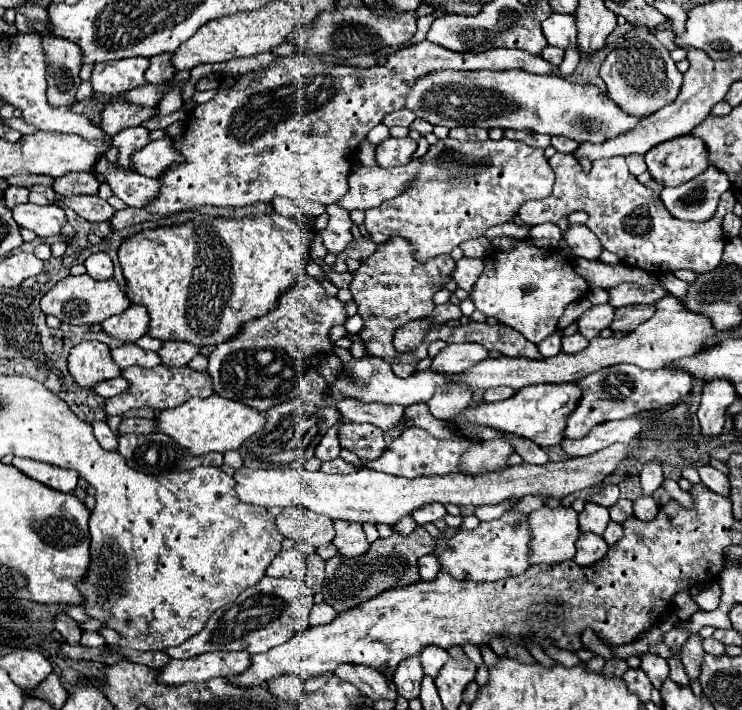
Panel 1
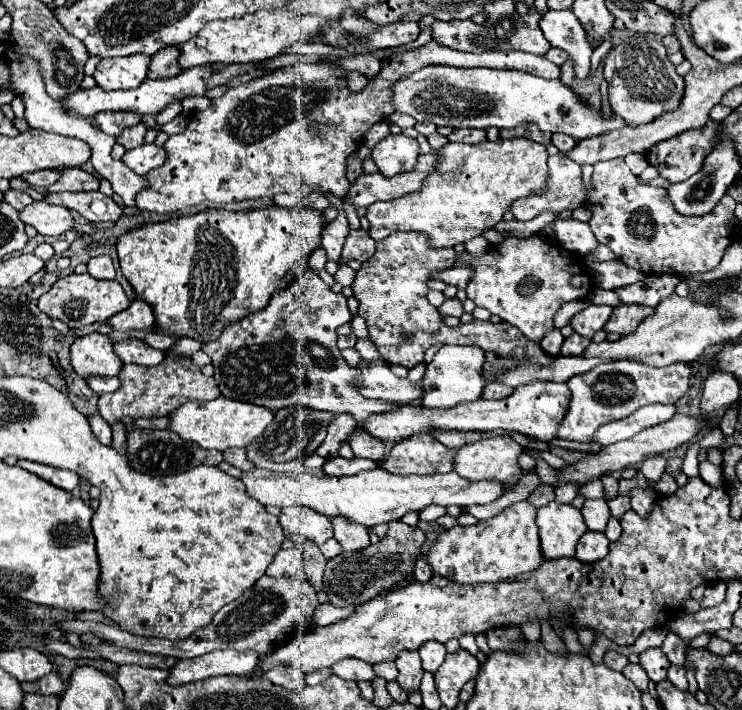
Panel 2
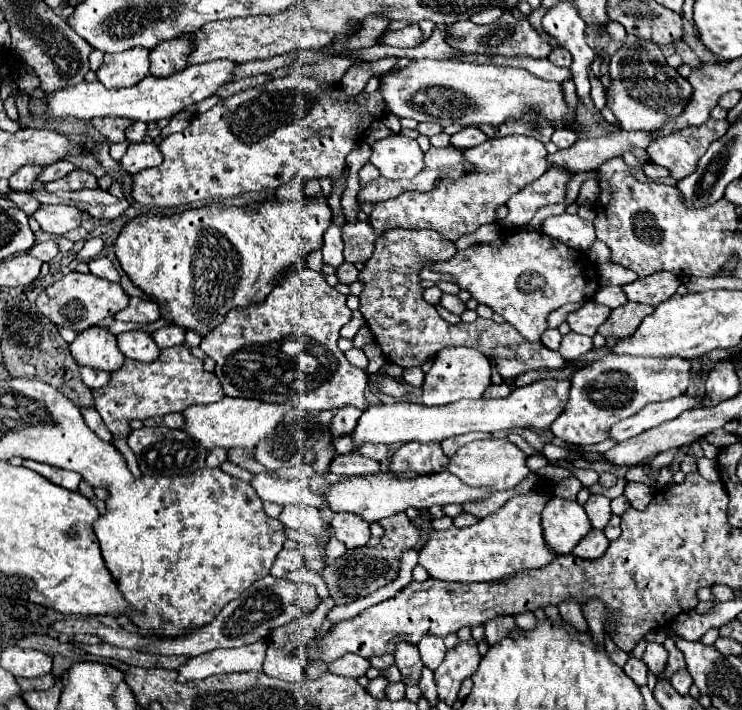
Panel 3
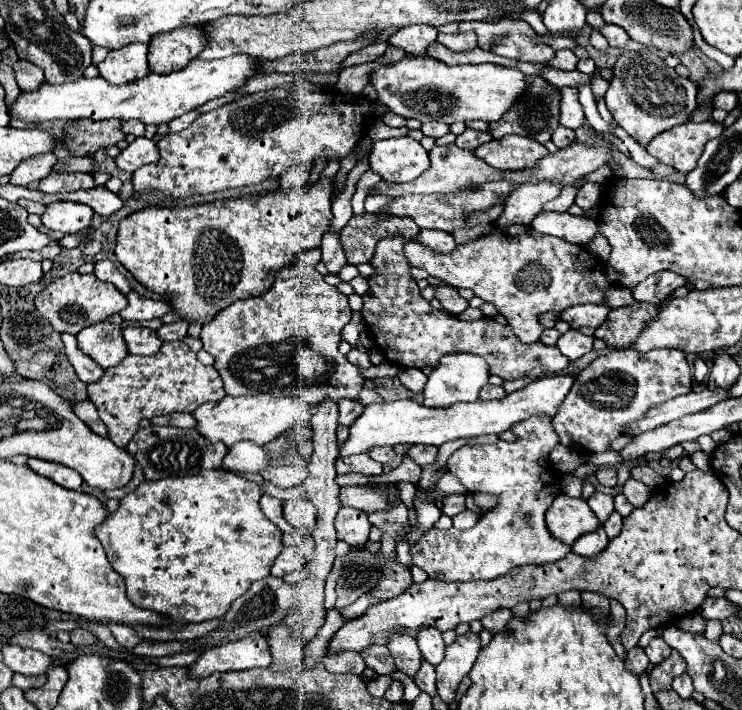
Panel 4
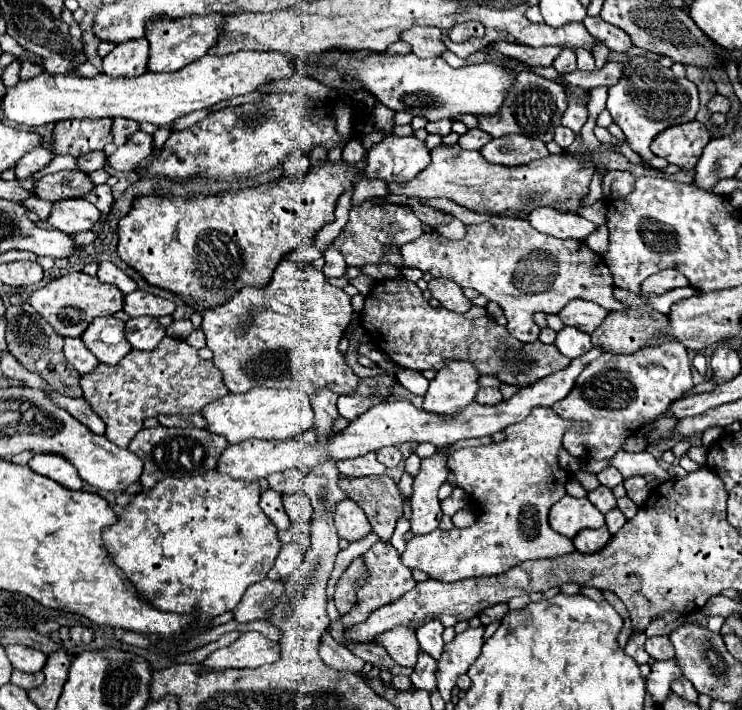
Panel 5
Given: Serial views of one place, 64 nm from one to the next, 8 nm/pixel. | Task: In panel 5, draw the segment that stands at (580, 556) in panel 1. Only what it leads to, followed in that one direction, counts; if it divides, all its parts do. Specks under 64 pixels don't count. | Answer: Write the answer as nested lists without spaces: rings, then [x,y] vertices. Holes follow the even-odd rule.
[[[602,526],[602,528],[596,528],[596,530],[580,530],[578,534],[576,534],[576,538],[574,538],[574,546],[576,546],[576,550],[580,550],[580,552],[588,552],[588,554],[592,554],[592,552],[598,552],[600,548],[604,548],[606,546],[606,542],[610,540],[610,532],[608,532],[608,528],[606,526]]]

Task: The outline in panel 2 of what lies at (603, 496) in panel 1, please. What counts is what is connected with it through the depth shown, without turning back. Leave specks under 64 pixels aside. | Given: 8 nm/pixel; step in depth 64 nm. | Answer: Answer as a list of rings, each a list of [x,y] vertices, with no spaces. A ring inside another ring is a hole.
[[[608,474],[608,476],[602,476],[600,480],[602,480],[602,484],[604,484],[606,498],[608,498],[608,500],[610,500],[610,498],[614,498],[614,496],[618,494],[618,480],[616,480],[612,474]]]

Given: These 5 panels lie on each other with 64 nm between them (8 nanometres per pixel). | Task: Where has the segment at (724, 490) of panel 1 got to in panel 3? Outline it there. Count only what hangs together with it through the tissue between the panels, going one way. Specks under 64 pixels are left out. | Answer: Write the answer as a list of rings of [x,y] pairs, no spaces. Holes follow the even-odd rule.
[[[698,458],[698,472],[706,478],[706,480],[718,480],[718,470],[716,470],[716,462],[708,460],[708,458]]]

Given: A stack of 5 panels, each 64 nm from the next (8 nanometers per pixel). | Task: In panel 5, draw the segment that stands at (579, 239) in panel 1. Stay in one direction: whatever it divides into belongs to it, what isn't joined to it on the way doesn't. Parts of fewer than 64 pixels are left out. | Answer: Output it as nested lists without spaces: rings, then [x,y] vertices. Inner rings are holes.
[[[536,208],[528,214],[528,222],[534,230],[556,236],[556,238],[576,238],[584,240],[596,224],[578,216],[578,214],[564,214],[554,208]]]

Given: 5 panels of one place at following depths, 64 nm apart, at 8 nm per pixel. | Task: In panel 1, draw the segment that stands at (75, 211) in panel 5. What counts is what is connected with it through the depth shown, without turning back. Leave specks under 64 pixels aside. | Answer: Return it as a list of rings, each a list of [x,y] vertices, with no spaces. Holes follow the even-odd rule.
[[[26,202],[26,204],[12,208],[12,214],[18,226],[28,228],[42,238],[62,234],[62,226],[68,222],[66,212],[58,204],[38,206],[38,204]]]

